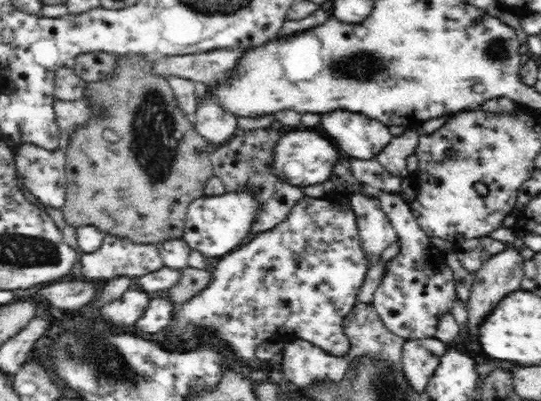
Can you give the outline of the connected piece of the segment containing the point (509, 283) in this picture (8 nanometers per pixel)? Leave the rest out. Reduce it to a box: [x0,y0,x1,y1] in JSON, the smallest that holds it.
[465,243,524,340]

